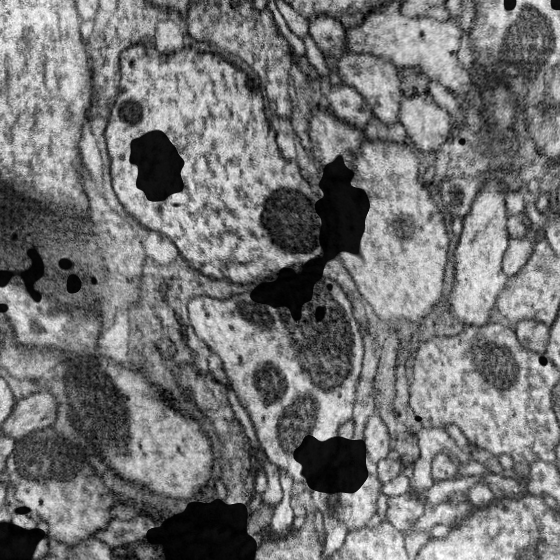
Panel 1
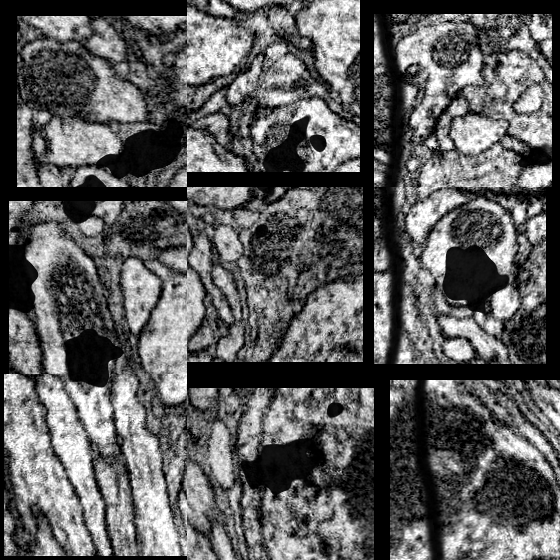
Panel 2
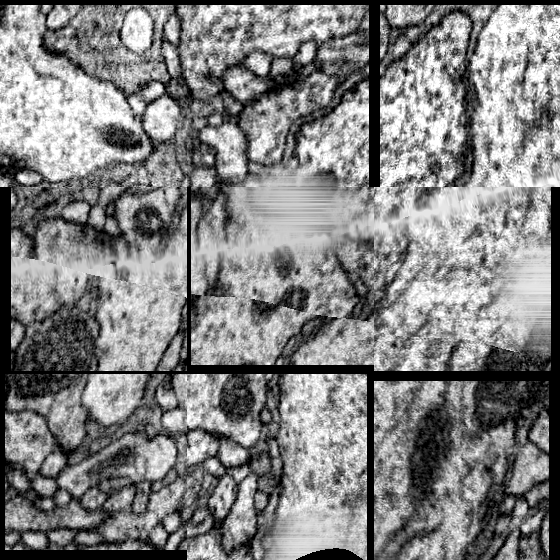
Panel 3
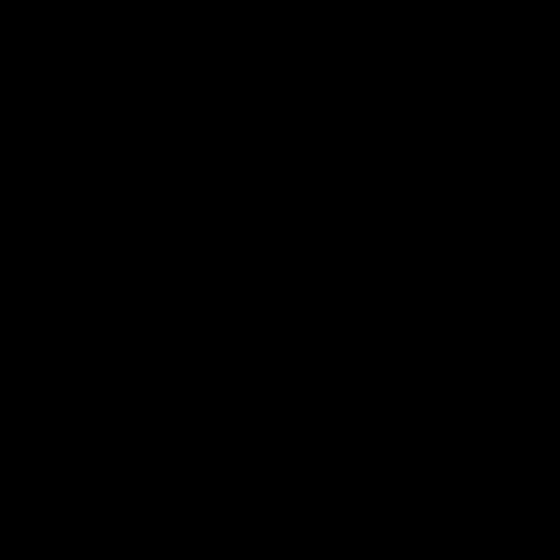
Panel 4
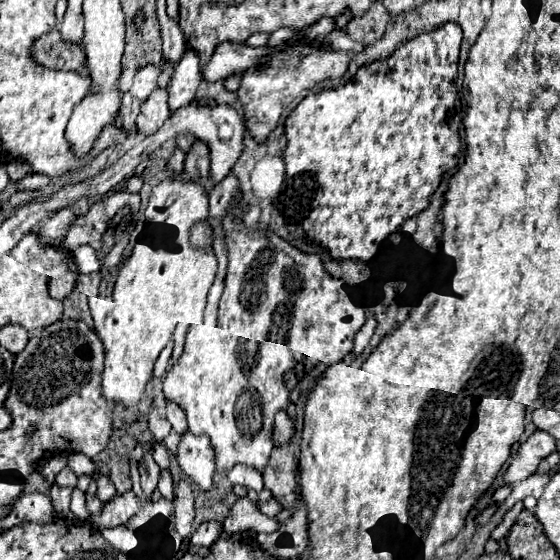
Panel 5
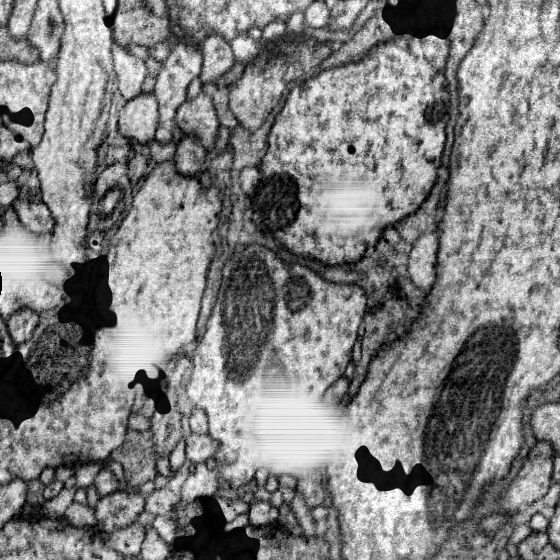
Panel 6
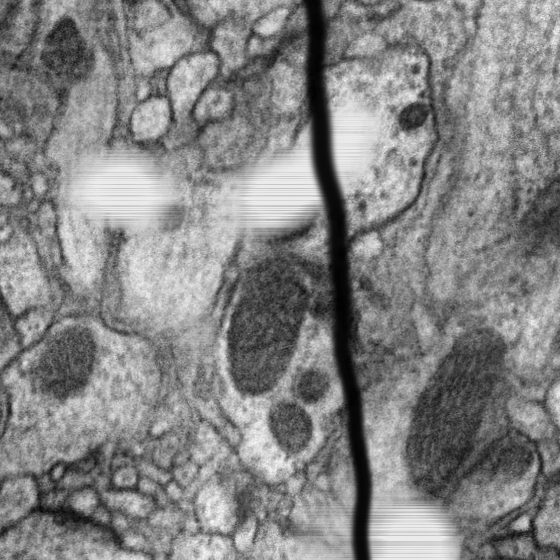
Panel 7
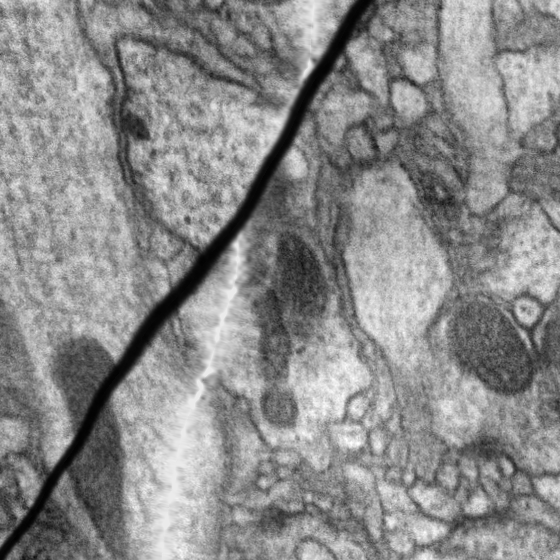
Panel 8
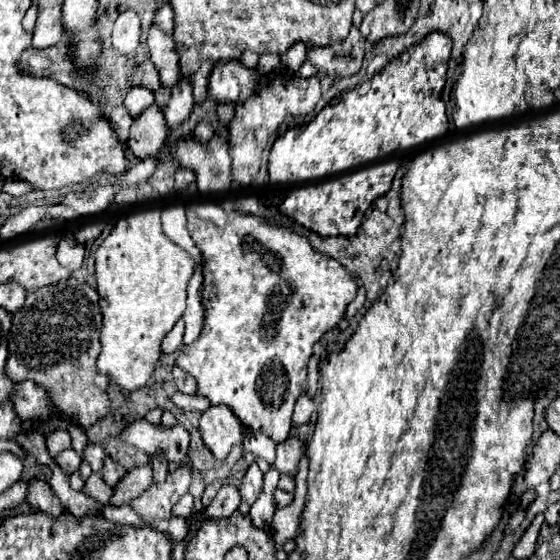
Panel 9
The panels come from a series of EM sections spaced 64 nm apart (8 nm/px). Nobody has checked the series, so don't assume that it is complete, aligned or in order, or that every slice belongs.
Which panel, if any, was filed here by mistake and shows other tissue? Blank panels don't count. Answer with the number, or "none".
2

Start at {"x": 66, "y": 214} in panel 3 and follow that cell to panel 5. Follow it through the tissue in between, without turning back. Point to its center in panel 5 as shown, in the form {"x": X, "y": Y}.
{"x": 56, "y": 227}

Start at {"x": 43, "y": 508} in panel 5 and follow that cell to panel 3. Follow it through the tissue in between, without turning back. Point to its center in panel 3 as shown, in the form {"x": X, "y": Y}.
{"x": 32, "y": 540}

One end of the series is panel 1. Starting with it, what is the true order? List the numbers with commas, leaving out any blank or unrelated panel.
1, 7, 6, 8, 5, 9, 3

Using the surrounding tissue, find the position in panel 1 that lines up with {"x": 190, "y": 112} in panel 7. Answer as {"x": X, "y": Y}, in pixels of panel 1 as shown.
{"x": 377, "y": 117}

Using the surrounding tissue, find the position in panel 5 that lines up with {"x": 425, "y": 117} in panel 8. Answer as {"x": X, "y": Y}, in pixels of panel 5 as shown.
{"x": 136, "y": 134}

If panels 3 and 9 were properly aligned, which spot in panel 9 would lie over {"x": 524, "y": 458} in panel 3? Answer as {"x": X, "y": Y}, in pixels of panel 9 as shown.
{"x": 545, "y": 443}

